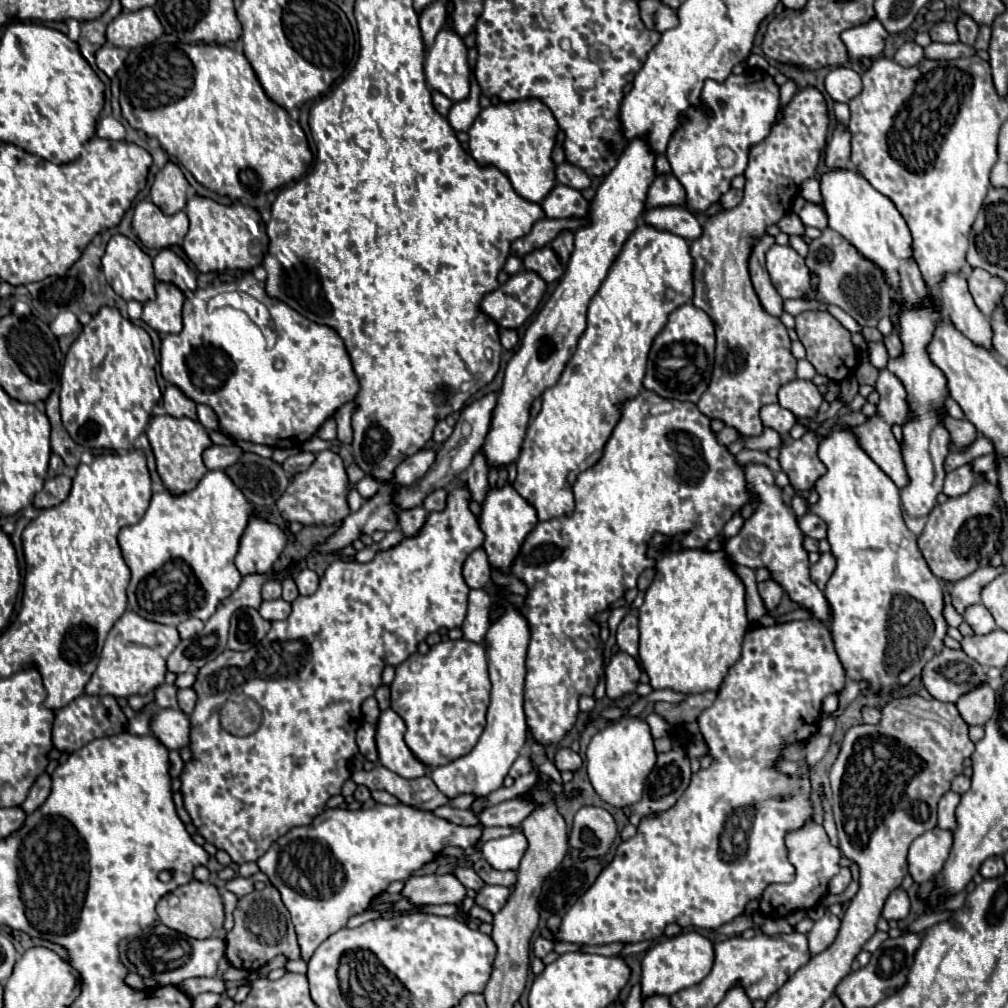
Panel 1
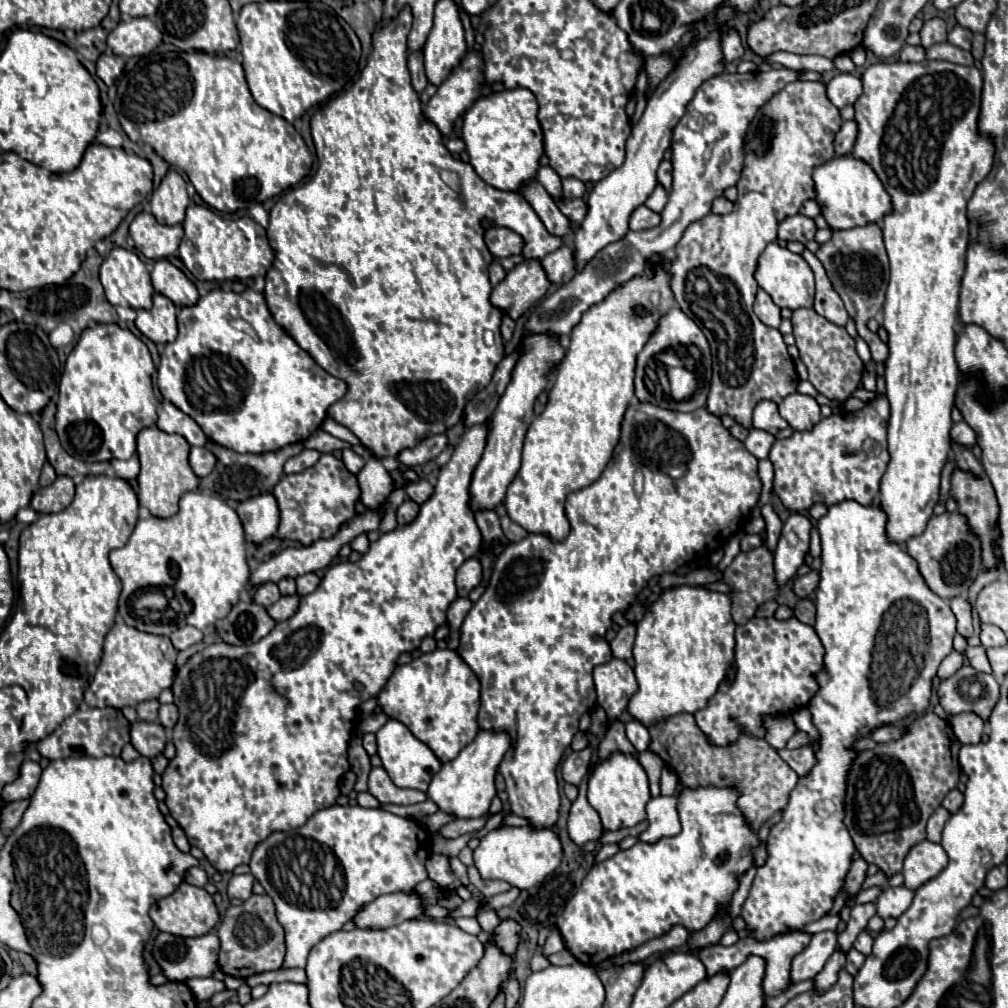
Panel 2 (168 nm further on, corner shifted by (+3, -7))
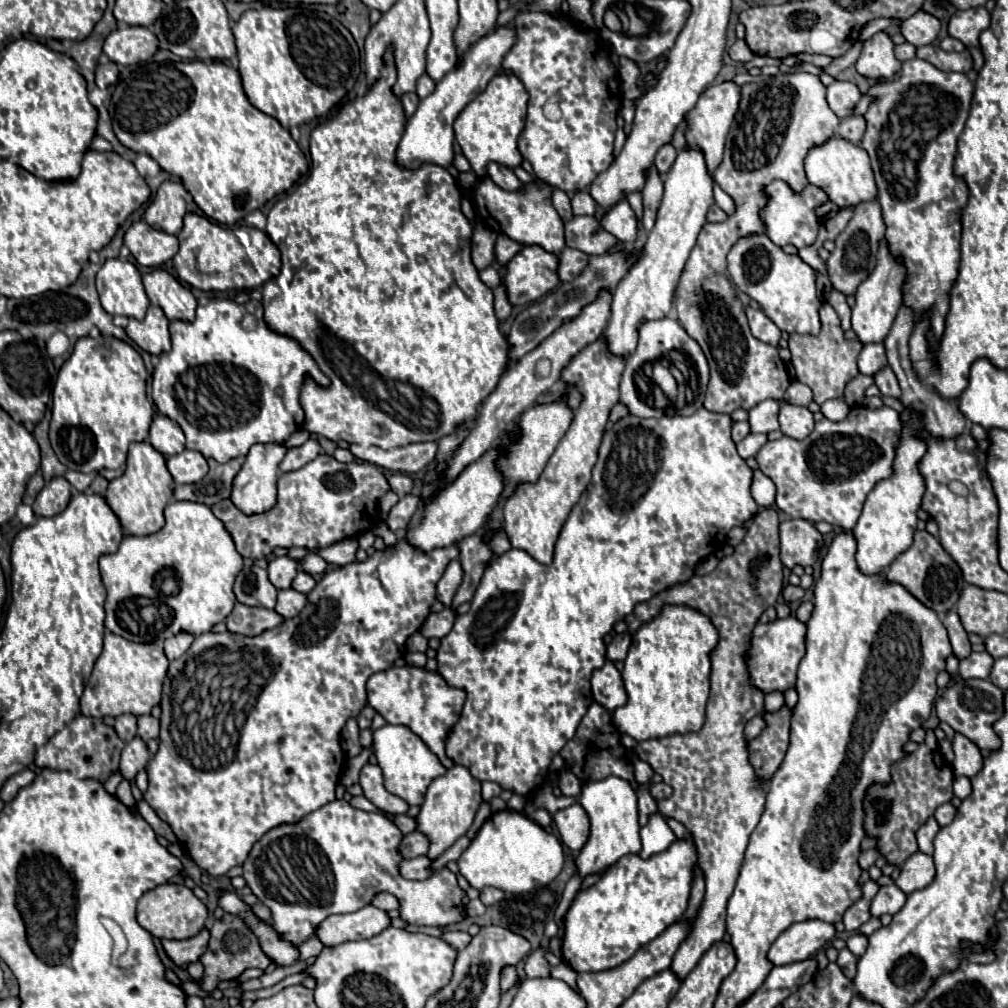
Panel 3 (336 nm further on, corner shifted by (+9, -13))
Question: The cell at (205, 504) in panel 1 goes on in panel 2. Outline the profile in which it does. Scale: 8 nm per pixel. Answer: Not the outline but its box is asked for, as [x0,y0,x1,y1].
[109,491,249,631]

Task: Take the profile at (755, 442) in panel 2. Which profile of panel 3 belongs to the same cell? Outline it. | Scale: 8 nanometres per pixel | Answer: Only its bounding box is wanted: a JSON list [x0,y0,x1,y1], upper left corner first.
[737,433,767,459]

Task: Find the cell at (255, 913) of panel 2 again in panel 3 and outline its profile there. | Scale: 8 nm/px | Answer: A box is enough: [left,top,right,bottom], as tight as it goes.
[201,913,273,991]

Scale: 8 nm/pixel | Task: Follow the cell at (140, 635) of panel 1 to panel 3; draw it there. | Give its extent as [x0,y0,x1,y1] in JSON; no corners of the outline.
[81,631,167,717]

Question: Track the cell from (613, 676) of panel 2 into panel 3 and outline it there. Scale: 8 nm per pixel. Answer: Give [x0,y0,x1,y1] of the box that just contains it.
[590,661,627,713]

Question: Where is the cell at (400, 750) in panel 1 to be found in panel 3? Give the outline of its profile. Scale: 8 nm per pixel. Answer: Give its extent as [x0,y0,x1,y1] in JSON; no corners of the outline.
[373,725,445,805]

